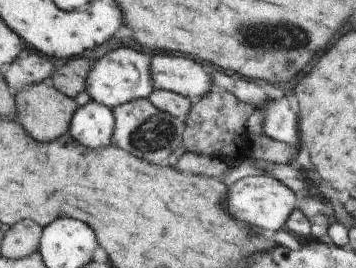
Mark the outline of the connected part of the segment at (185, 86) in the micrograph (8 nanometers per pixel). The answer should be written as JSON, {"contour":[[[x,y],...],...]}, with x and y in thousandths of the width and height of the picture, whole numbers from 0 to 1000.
{"contour":[[[435,194],[424,250],[441,336],[480,336],[553,377],[604,328],[598,280],[548,220]]]}

